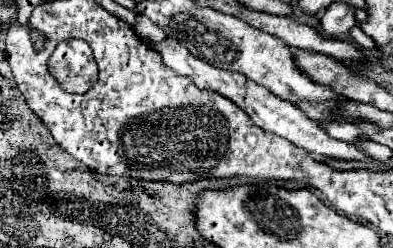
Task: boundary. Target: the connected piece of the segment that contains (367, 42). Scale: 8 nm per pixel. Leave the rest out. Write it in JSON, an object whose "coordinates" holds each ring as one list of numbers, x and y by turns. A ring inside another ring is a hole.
{"coordinates":[[355,26,355,30,349,32,349,34,351,34,351,38,353,38,361,48,367,48,367,50,375,50,375,48,377,48,375,40,373,40,371,36,367,36,359,26]]}

